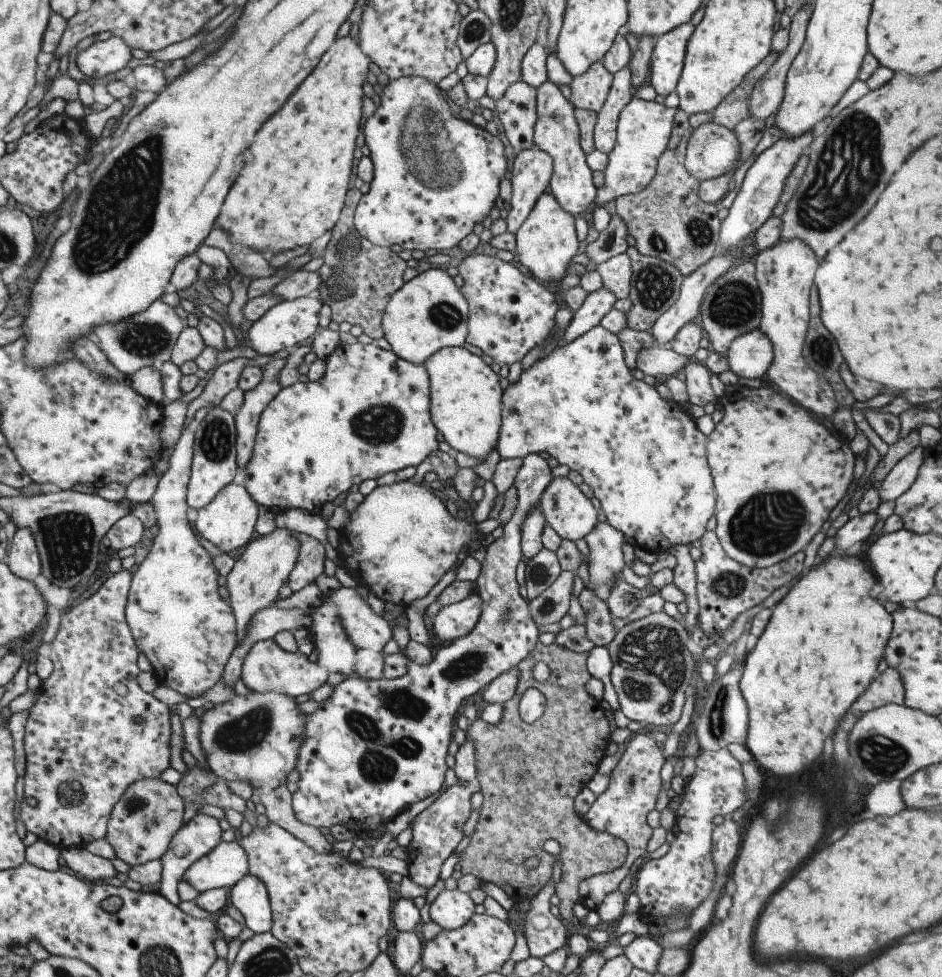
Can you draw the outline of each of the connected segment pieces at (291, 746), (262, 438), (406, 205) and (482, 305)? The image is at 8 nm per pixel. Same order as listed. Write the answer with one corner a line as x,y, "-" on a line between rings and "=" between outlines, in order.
250,691
246,696
235,695
232,700
207,710
199,718
199,738
210,771
227,782
248,782
256,795
266,794
282,784
286,785
286,776
296,768
298,750
302,745
302,726
306,722
306,714
300,712
294,699
275,692
=
358,342
346,345
340,343
325,361
326,373
318,382
297,381
292,386
281,388
276,398
269,403
260,416
256,444
254,444
254,458
247,466
245,471
247,479
244,482
248,494
259,506
266,506
275,511
293,508
318,513
326,502
332,503
340,494
348,493
352,486
358,486
368,479
378,479
390,472
404,470
409,466
418,467
424,462
424,458
439,450
438,431
430,415
430,376
423,365
407,362
393,351
378,348
376,343
360,344
=
402,76
390,80
384,87
380,95
380,106
376,106
374,114
366,121
364,126
366,135
366,144
370,150
369,158
373,163
373,178
370,184
368,194
362,196
360,203
355,211
354,226
357,232
366,238
369,242
380,247
391,247
394,244
402,246
407,250
440,250
447,252
450,248
458,246
463,238
473,232
474,226
483,222
486,216
490,215
490,210
496,205
496,199
499,196
500,182
506,174
507,159
504,156
504,144
499,136
492,136
492,133
486,129
480,129
473,123
466,122
463,119
454,118
451,111
450,100
444,96
444,92
438,88
434,82
428,82
426,78
420,76
=
486,254
464,258
458,271
464,279
461,292
470,310
466,343
480,348
501,367
510,367
550,336
558,312
557,296
533,276
526,276
514,264

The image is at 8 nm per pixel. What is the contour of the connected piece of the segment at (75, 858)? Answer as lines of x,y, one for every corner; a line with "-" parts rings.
86,847
64,848
61,856
66,860
67,867
78,876
92,881
104,881
115,878
117,871
112,862
102,856
89,852

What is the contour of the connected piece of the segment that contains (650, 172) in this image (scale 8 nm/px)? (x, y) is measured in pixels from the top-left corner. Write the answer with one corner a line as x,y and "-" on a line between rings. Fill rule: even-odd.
635,97
622,110
617,124
617,144
608,154
609,162
604,170
604,186
597,189
598,194
589,208
590,212
620,196
637,194
646,189
656,175
662,154
667,150
673,134
674,116
676,108
668,108
664,104
646,102

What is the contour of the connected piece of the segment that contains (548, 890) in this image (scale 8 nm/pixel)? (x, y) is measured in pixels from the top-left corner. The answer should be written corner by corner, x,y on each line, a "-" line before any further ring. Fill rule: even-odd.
550,880
531,900
524,924
524,937
531,957
542,959
567,947
567,930
560,919
550,912
550,899
556,894
556,888
557,885

